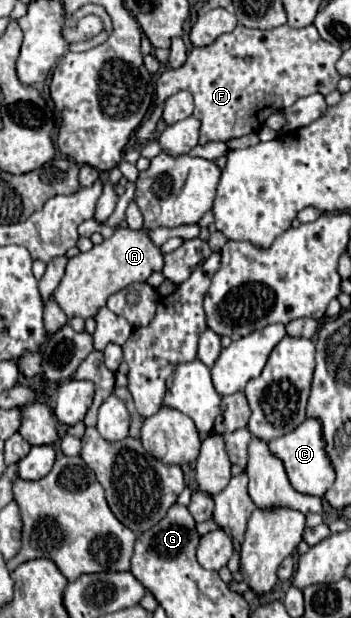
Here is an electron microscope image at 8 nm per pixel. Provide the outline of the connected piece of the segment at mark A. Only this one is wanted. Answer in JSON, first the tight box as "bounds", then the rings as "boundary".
{"bounds":[54,226,164,320],"boundary":[[[118,226],[108,240],[68,260],[66,274],[54,290],[54,298],[68,318],[80,316],[86,320],[94,316],[102,306],[106,306],[108,296],[126,288],[128,284],[146,282],[152,272],[162,272],[162,266],[164,256],[160,252],[160,246],[150,240],[148,230],[132,230],[128,226]]]}

